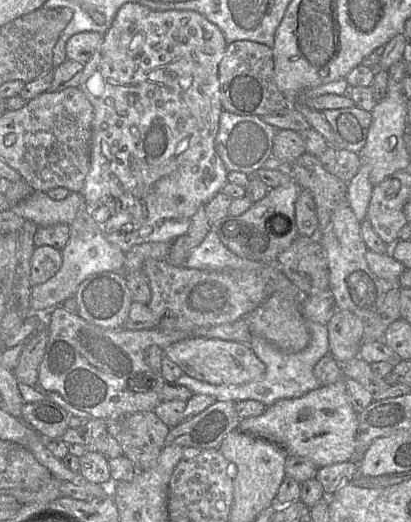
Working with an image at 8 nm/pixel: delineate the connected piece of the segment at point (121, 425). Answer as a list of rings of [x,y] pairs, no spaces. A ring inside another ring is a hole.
[[[142,411],[115,420],[107,420],[108,433],[121,445],[123,456],[130,459],[139,471],[145,471],[156,465],[157,459],[166,445],[166,437],[170,431],[154,411]]]

